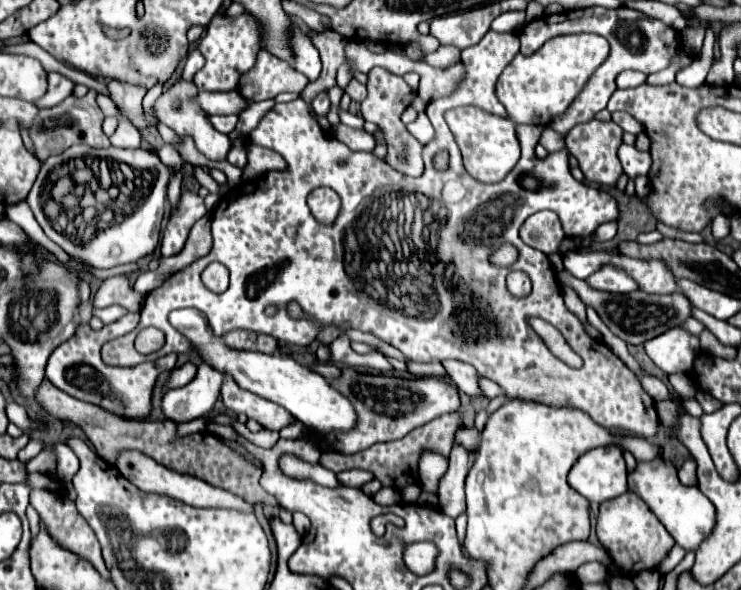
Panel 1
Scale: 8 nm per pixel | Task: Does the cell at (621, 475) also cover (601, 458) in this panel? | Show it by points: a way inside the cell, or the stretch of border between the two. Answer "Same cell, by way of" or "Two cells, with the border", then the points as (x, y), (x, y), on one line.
Same cell, by way of (612, 467)

